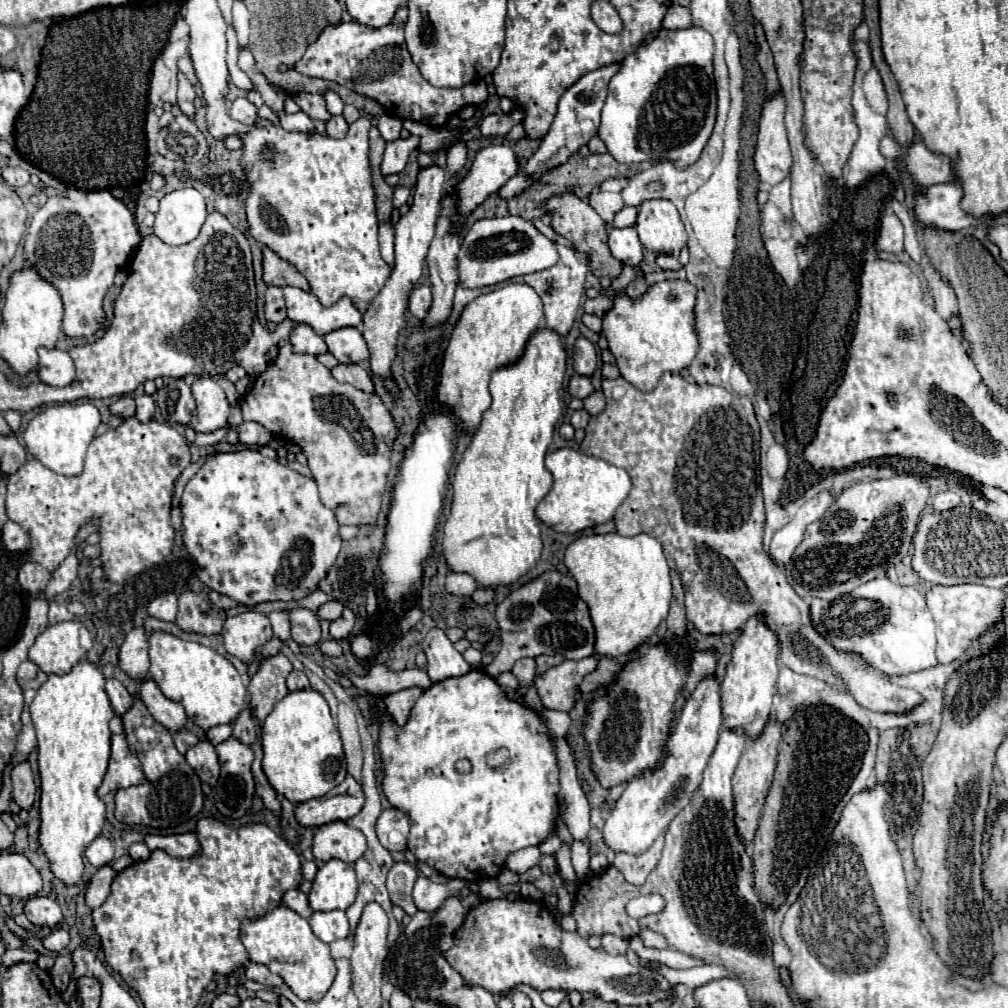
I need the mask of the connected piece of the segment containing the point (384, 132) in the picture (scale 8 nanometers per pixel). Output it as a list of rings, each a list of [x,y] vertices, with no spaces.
[[[384,113],[380,119],[378,119],[378,131],[380,135],[386,139],[386,141],[394,141],[400,137],[400,131],[402,131],[402,119],[396,117],[396,115],[390,115],[390,113]]]

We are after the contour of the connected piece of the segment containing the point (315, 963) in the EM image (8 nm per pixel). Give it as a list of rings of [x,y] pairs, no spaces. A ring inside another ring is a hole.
[[[284,905],[268,911],[256,921],[246,919],[240,927],[240,939],[250,955],[250,961],[266,965],[274,975],[280,975],[302,1001],[320,1001],[336,977],[330,947],[312,933],[308,919]]]

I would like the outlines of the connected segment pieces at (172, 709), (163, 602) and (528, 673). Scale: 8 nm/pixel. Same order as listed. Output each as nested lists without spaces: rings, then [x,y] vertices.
[[[146,679],[144,683],[140,683],[138,693],[140,693],[140,699],[144,701],[148,713],[154,717],[154,721],[164,725],[170,733],[182,731],[186,727],[188,717],[184,713],[184,707],[180,703],[174,703],[168,697],[164,697],[152,679]]]
[[[166,593],[156,597],[150,605],[148,605],[148,613],[156,619],[162,621],[174,621],[176,613],[178,613],[178,599],[174,593]]]
[[[524,657],[524,659],[514,663],[512,673],[518,679],[518,689],[514,693],[518,697],[524,697],[526,691],[530,689],[530,685],[532,685],[532,681],[534,681],[534,675],[536,675],[536,661],[532,657]]]

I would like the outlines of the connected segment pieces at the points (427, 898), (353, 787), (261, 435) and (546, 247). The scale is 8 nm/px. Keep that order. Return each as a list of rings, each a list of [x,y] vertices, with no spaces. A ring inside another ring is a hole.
[[[420,875],[416,879],[412,899],[414,899],[414,905],[420,911],[436,911],[448,897],[458,898],[465,908],[471,909],[478,906],[481,901],[479,896],[472,893],[467,897],[463,897],[460,891],[464,889],[465,885],[466,881],[464,879],[448,879],[448,883],[438,885],[438,883],[432,883],[428,877]]]
[[[348,775],[340,783],[338,795],[310,799],[296,807],[296,819],[304,827],[320,827],[332,821],[348,821],[364,805],[364,791],[360,783]]]
[[[240,423],[238,427],[226,427],[226,429],[236,429],[238,435],[240,435],[240,443],[246,445],[246,447],[252,447],[252,445],[266,445],[270,439],[272,439],[272,433],[266,431],[260,423]]]
[[[514,215],[478,219],[462,239],[458,263],[462,287],[486,287],[516,275],[526,275],[552,267],[558,261],[556,245],[544,237],[530,221]]]

